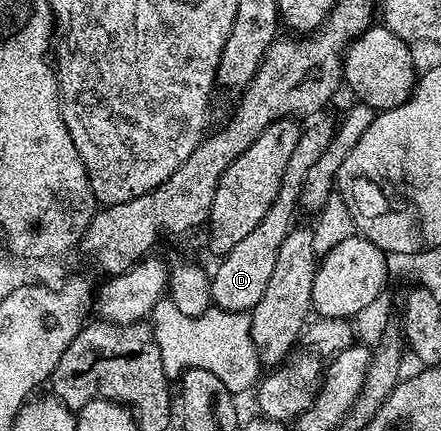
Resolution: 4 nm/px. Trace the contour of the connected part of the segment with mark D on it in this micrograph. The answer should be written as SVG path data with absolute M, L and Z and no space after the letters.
M326 122L307 125L303 129L300 139L296 142L295 151L288 160L288 166L284 168L280 191L276 200L272 200L272 208L264 212L264 220L260 220L260 224L256 224L256 228L252 228L252 232L248 232L248 236L240 240L240 244L221 255L222 263L212 270L210 297L215 307L236 312L250 311L259 302L260 296L264 296L264 288L268 288L268 279L272 276L280 245L293 227L294 212L297 212L300 204L299 196L303 190L304 179L324 149L328 148L334 131L333 125Z

